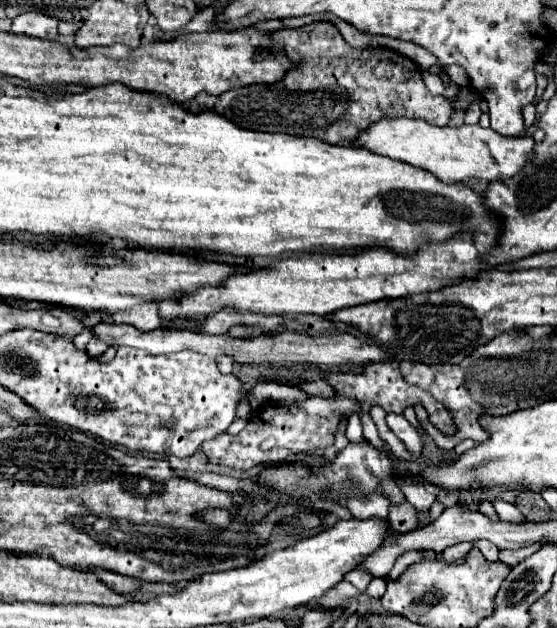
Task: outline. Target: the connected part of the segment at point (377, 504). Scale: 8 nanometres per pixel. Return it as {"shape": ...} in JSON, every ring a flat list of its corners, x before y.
{"shape":[[369,494,367,498,349,498,347,508,355,518,387,518,389,500,383,494]]}

